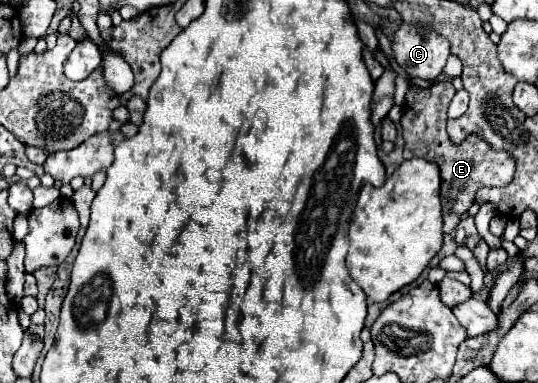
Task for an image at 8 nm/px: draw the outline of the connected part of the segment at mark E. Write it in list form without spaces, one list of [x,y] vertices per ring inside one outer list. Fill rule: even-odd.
[[[433,83],[429,89],[421,89],[411,85],[405,97],[403,105],[403,117],[401,117],[401,135],[405,139],[403,157],[421,157],[425,161],[431,161],[441,171],[441,207],[443,207],[443,233],[451,233],[459,221],[461,215],[473,205],[475,193],[481,187],[503,187],[513,179],[515,173],[515,159],[507,151],[493,149],[483,137],[479,135],[467,135],[461,145],[453,145],[449,141],[449,135],[445,131],[447,123],[447,107],[453,99],[455,89],[447,83]]]

